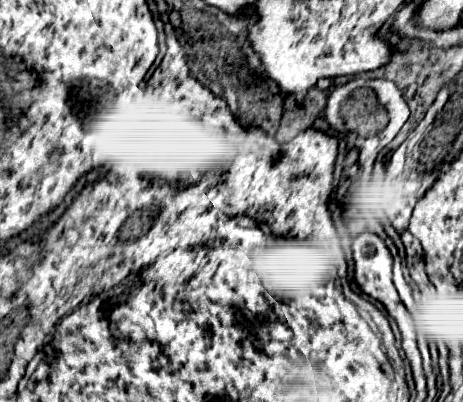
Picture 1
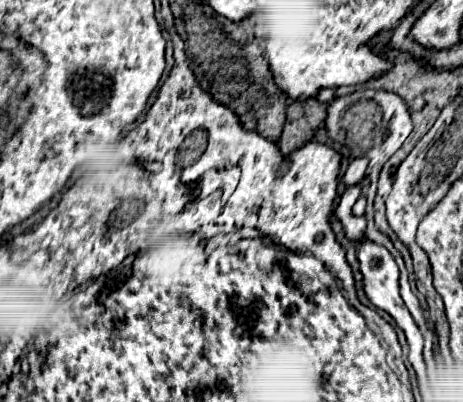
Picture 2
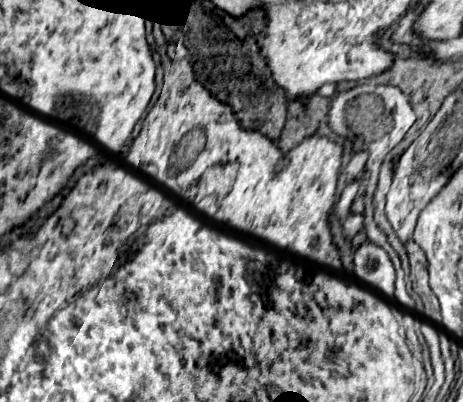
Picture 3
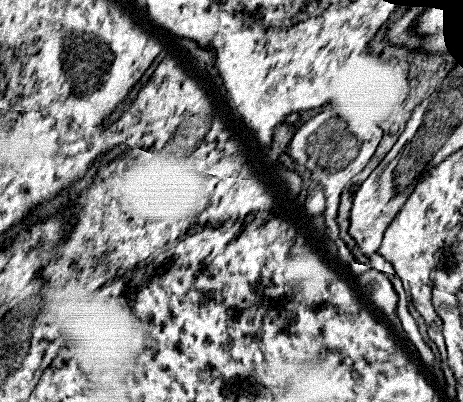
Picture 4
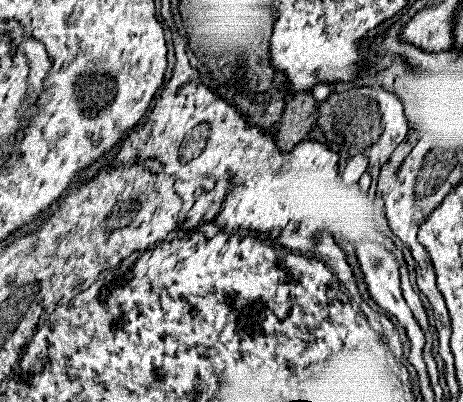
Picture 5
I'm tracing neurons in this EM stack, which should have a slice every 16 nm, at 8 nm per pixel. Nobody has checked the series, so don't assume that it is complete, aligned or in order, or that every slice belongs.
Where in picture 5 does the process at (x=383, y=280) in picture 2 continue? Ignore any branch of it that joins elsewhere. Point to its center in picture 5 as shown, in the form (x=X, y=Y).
(x=381, y=270)

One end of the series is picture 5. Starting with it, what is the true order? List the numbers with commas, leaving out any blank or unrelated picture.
5, 2, 3, 1, 4

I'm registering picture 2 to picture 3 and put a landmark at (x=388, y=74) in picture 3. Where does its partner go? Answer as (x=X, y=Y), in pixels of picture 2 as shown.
(x=388, y=80)

